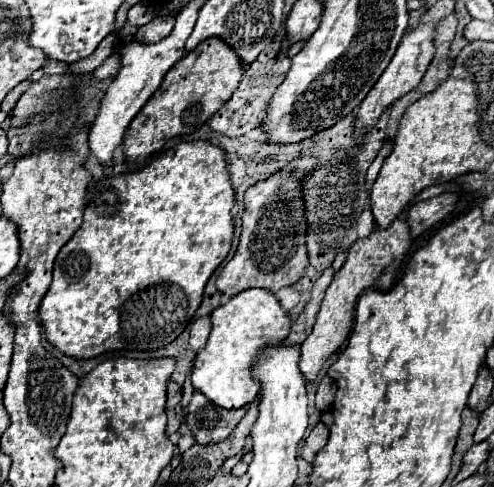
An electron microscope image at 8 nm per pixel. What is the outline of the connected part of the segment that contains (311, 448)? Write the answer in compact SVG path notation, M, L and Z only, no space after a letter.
M318 422L318 424L314 426L314 430L310 432L310 436L304 440L302 448L300 448L302 458L312 466L312 460L314 460L316 454L324 448L326 442L328 442L328 428L326 428L322 422Z

